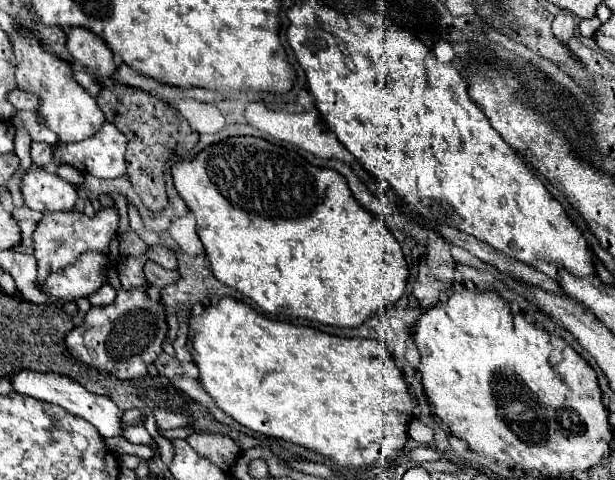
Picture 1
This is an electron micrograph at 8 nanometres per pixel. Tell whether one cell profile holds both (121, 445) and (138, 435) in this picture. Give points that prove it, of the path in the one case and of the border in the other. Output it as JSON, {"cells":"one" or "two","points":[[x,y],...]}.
{"cells":"two","points":[[121,435],[124,436],[128,441],[130,441],[130,443],[133,443],[134,445],[151,447],[153,449],[153,452]]}

